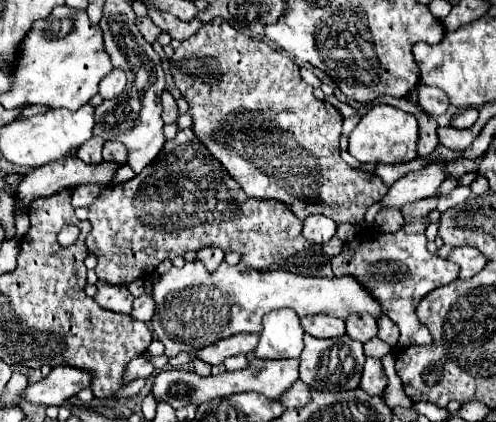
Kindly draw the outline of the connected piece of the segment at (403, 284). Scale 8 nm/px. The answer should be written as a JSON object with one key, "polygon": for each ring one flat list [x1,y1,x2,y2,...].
{"polygon":[[425,199,425,201,419,201,419,203,413,203,409,205,407,209,403,209,403,217,405,217,405,225,395,231,395,233,385,233,385,231,379,231,379,229,363,229,355,235,353,241,345,243,345,249,337,255,337,257,331,257,331,267,333,267,333,273,337,277,341,275,353,275,359,283,363,283,371,295,381,303,385,315,397,323,397,327,401,329,401,337,399,337,399,345,401,347,409,347,409,345,427,345,431,343,431,333,427,327,423,327,419,321,415,321,415,305,433,289,437,287,443,287,443,285,449,285,451,281,455,281,459,277,459,267,449,261,449,259,443,259,439,255,431,255,429,257,429,251,427,251,427,239,425,239,425,227,427,227,427,221,425,221,425,215,429,211,435,209,435,201,433,199]]}

